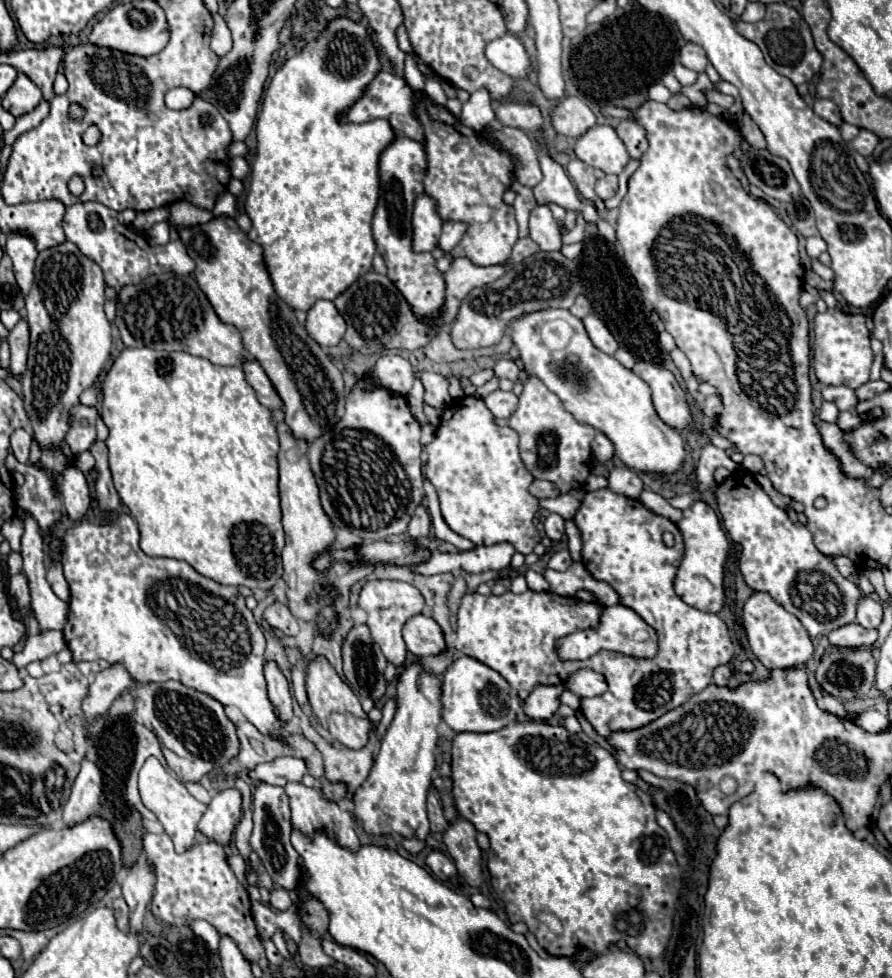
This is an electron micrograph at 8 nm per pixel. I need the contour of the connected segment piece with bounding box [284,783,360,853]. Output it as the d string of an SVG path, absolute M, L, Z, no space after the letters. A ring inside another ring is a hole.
M288 783L284 789L286 789L286 795L290 799L294 829L298 829L306 837L314 837L316 833L324 833L336 845L340 845L340 847L344 847L348 851L354 851L354 853L360 849L360 841L358 841L358 835L356 835L356 831L352 827L352 817L350 817L348 811L340 809L336 803L328 803L328 801L320 799L320 791L304 787L302 783Z

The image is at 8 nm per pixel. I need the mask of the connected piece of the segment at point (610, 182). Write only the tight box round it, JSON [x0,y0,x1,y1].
[596,175,618,199]

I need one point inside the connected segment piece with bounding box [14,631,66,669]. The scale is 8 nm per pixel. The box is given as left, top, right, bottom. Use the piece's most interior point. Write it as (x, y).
(49, 643)

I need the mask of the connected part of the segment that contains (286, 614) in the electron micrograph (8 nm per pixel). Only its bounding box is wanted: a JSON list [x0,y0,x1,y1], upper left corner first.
[264,601,300,637]

